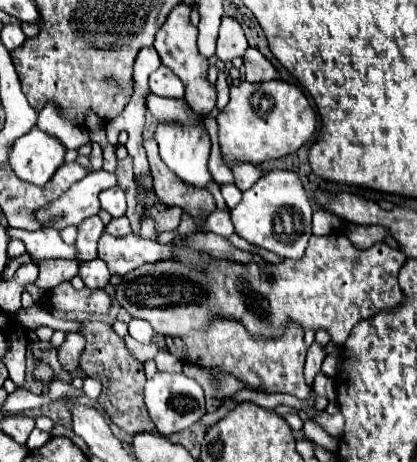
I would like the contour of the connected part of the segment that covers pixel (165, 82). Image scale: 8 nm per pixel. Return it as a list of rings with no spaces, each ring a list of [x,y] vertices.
[[[161,65],[157,71],[151,73],[149,89],[153,93],[159,93],[161,97],[175,97],[175,99],[181,99],[183,93],[185,93],[181,79],[165,65]]]

